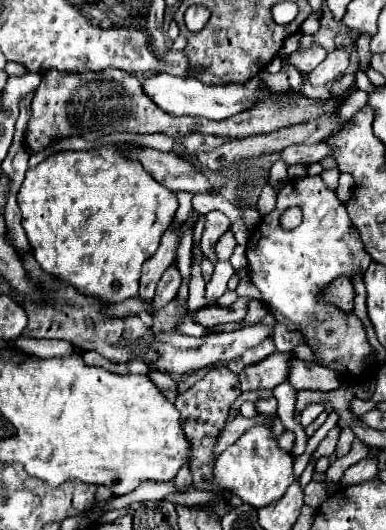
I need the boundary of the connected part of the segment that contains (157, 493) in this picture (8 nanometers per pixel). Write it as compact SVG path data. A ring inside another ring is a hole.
M143 482L133 492L124 496L118 496L112 500L112 504L108 508L126 508L134 502L147 501L147 500L161 500L163 497L171 493L178 493L178 489L173 482L156 483L156 482Z

